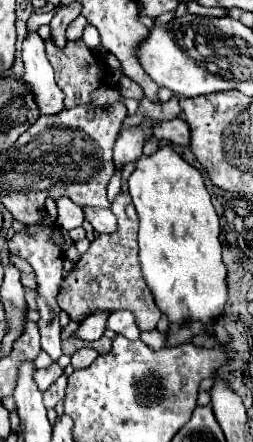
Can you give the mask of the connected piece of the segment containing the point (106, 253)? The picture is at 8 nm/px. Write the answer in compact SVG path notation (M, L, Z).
M120 193L112 203L112 213L118 219L118 229L110 235L100 235L90 243L90 249L80 257L74 269L62 279L57 301L60 308L70 315L72 321L84 321L94 311L116 311L128 309L136 315L140 331L152 331L160 319L154 297L142 277L138 261L138 225L132 223L124 209L130 203L130 195Z

